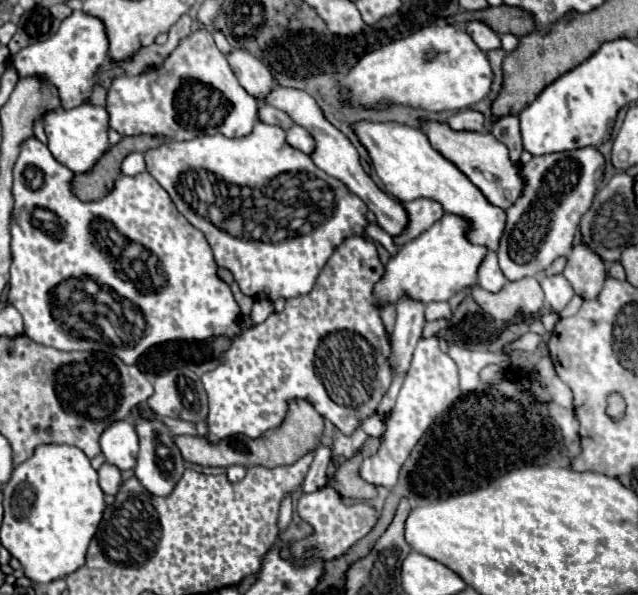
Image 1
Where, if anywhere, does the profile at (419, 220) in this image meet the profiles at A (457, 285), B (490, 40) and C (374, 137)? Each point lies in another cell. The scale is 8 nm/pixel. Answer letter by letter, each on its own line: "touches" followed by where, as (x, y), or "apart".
A: touches (423, 231)
B: apart
C: touches (428, 198)

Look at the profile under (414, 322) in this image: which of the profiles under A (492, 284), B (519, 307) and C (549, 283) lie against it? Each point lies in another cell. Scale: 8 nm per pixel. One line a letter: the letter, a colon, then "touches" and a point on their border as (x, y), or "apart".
A: apart
B: apart
C: apart

